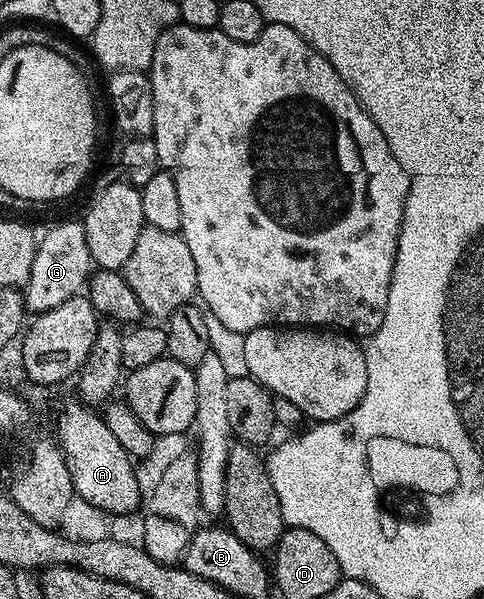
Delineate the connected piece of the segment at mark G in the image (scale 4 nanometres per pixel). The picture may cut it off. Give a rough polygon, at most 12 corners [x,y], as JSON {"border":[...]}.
{"border":[[85,223],[41,233],[25,307],[47,312],[87,287]]}

